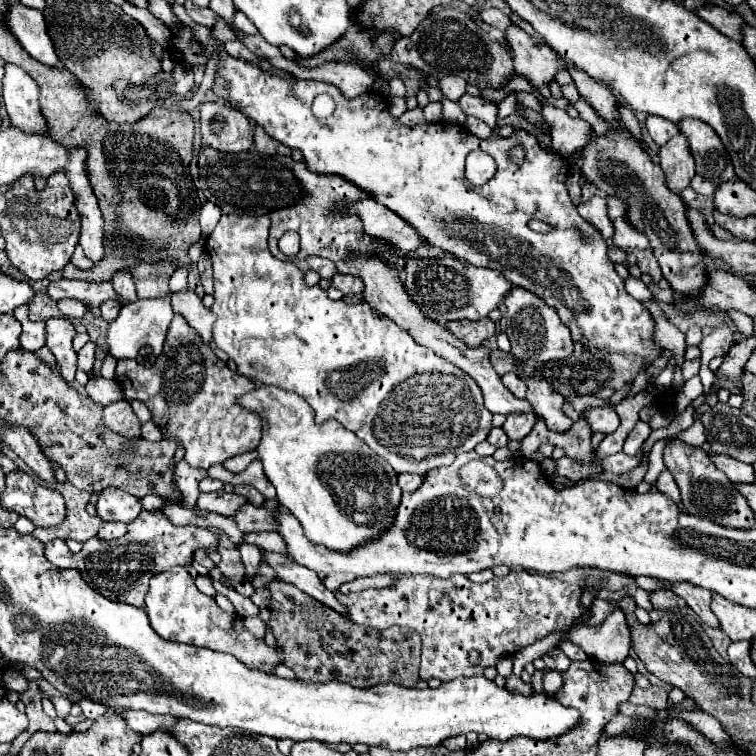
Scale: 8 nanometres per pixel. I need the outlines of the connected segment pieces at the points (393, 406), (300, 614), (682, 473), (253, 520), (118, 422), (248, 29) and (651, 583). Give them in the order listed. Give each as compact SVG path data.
M222 215L218 225L214 227L214 233L208 235L206 239L206 251L210 253L212 259L212 269L214 269L214 305L212 311L216 313L216 325L214 325L214 343L228 353L232 361L236 361L238 371L246 377L254 377L258 383L264 385L276 385L286 391L294 391L300 397L308 401L308 405L314 409L314 419L316 423L324 423L328 419L336 419L340 425L344 425L348 431L352 431L358 439L362 439L374 453L384 457L396 473L416 473L416 475L426 475L434 467L442 465L452 465L456 455L472 451L478 443L486 441L488 431L492 429L492 413L484 407L482 391L476 387L476 381L466 375L462 369L454 367L452 363L440 359L436 353L432 353L426 347L420 347L414 343L414 339L402 331L392 319L380 319L366 303L360 305L346 305L344 301L332 301L320 285L308 287L304 283L304 271L300 271L294 263L284 263L276 259L270 249L268 249L268 229L270 229L270 217L268 215Z
M272 581L268 587L272 591L268 625L284 651L284 665L294 669L298 679L308 683L336 679L352 687L374 687L380 683L416 687L420 665L420 635L416 631L408 627L384 631L360 627L284 581Z
M668 439L664 447L664 465L674 475L680 487L686 513L732 529L748 529L754 525L754 513L744 501L744 497L732 487L728 477L712 465L710 457L702 449L686 445L680 439Z
M246 503L236 515L236 525L240 531L244 533L252 533L252 531L278 531L278 523L276 523L276 511L270 507L254 507L250 503Z
M116 401L104 407L104 423L122 437L140 437L140 421L128 401Z
M236 11L234 23L236 23L236 27L238 27L240 31L244 31L246 35L256 35L256 33L258 33L258 31L256 31L256 27L252 27L252 21L250 21L244 13L240 13L240 11Z
M640 576L640 577L635 578L635 581L636 581L637 586L645 590L658 591L660 589L665 589L664 583L657 583L658 580L652 577Z

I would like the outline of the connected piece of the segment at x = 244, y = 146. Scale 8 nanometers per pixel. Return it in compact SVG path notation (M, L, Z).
M226 103L200 105L202 143L224 153L248 151L254 143L254 131L246 115Z

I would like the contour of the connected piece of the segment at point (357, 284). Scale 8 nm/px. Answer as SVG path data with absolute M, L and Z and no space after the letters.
M334 275L332 285L342 291L344 295L360 295L364 291L364 283L360 277L354 275Z

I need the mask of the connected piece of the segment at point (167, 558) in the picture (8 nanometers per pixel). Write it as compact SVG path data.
M142 509L138 519L128 523L128 531L120 539L104 541L104 539L92 537L90 541L84 543L80 553L70 553L70 549L66 547L66 541L54 539L44 545L44 553L54 567L78 569L84 581L100 595L112 601L122 601L144 609L144 595L148 591L148 581L152 575L160 571L168 571L168 567L174 567L174 565L192 565L194 553L198 549L212 551L218 547L218 541L220 541L220 535L210 529L176 527L162 513L162 509L154 509L154 511Z

